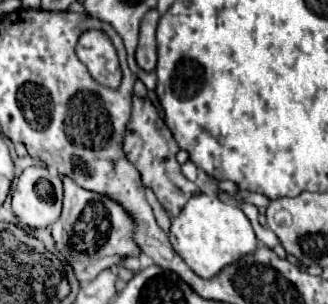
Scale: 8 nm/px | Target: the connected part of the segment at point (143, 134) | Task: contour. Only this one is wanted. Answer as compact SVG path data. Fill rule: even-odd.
M134 97L132 119L130 119L126 135L124 135L124 153L140 171L144 185L150 187L154 193L158 193L158 201L170 213L170 217L176 217L182 211L184 203L188 201L188 195L186 195L188 191L182 189L182 185L186 181L180 173L180 163L176 161L178 151L180 151L178 143L174 141L170 129L166 127L164 119L156 111L156 107L150 103L150 99Z

